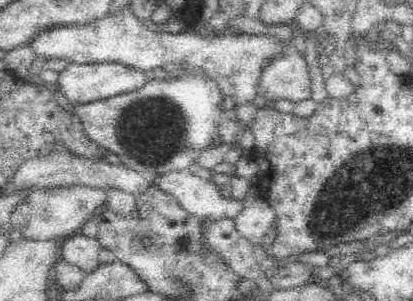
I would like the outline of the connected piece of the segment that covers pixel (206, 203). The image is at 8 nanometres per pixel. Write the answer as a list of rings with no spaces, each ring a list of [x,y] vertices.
[[[189,169],[157,175],[153,183],[173,195],[186,212],[198,219],[231,219],[243,204],[241,200],[223,197],[221,189],[206,174],[193,174]]]

